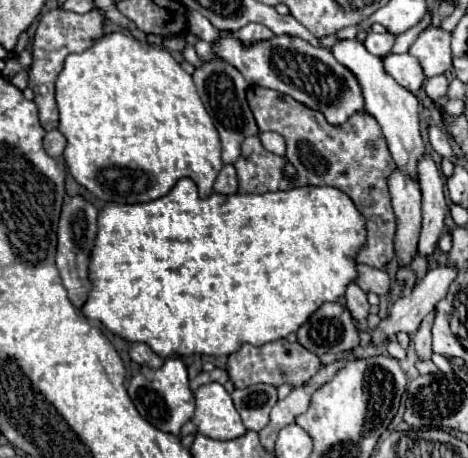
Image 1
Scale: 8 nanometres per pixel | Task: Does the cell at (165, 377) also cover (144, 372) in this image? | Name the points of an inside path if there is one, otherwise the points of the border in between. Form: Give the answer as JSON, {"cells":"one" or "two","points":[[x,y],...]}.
{"cells":"one","points":[[155,377]]}

